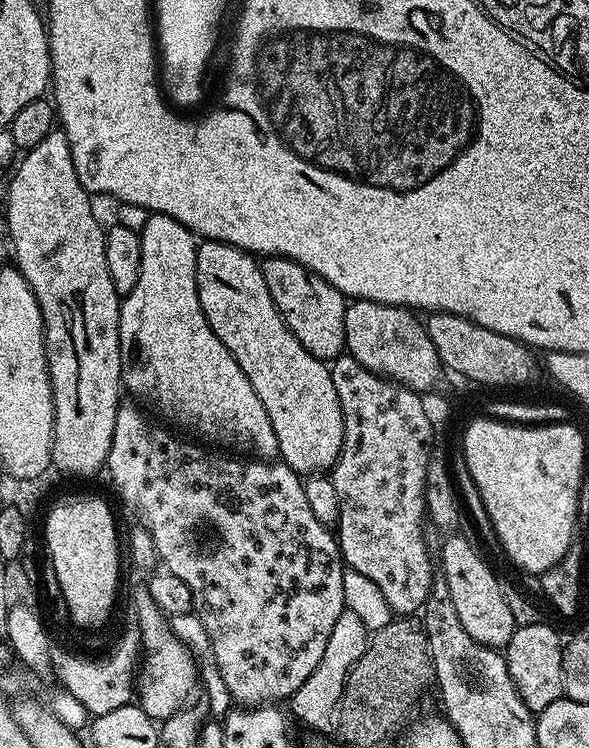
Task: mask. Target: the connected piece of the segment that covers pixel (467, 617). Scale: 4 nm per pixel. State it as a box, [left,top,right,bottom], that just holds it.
[438,534,518,650]

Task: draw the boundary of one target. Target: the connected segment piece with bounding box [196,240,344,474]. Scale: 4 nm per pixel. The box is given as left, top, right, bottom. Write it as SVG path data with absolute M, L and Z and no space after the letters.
M204 240L196 250L196 285L202 310L214 334L230 350L234 362L242 366L242 374L250 378L250 386L254 386L258 398L262 398L262 406L266 406L266 414L270 414L270 426L274 426L274 438L278 438L279 459L301 474L327 473L336 465L344 433L342 406L338 402L338 390L334 390L332 369L294 338L270 298L270 290L266 290L266 278L262 278L257 257L233 244Z

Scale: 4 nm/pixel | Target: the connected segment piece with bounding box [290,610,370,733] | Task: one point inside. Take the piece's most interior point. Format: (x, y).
(317, 702)

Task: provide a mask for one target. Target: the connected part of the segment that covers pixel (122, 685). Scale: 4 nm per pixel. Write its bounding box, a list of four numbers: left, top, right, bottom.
[52,631,142,718]

